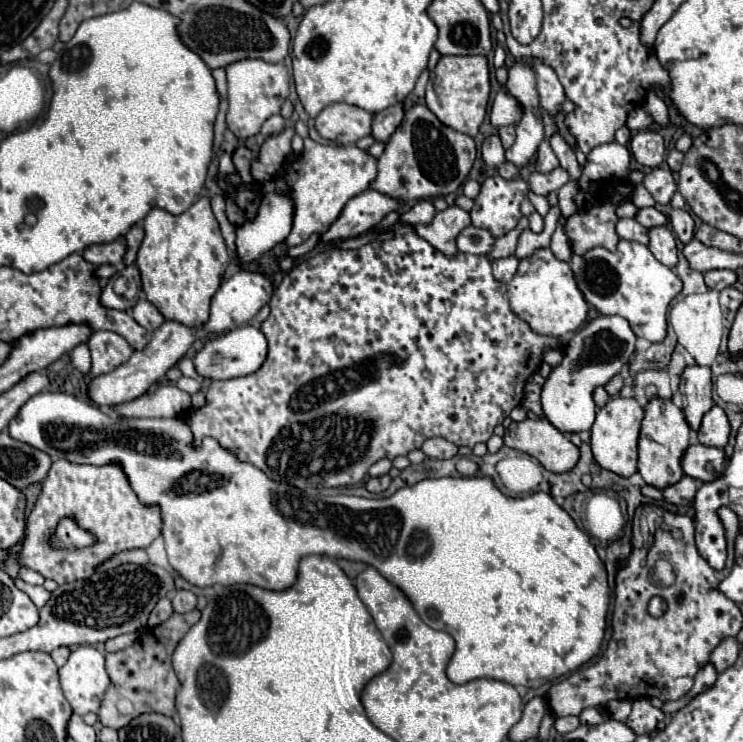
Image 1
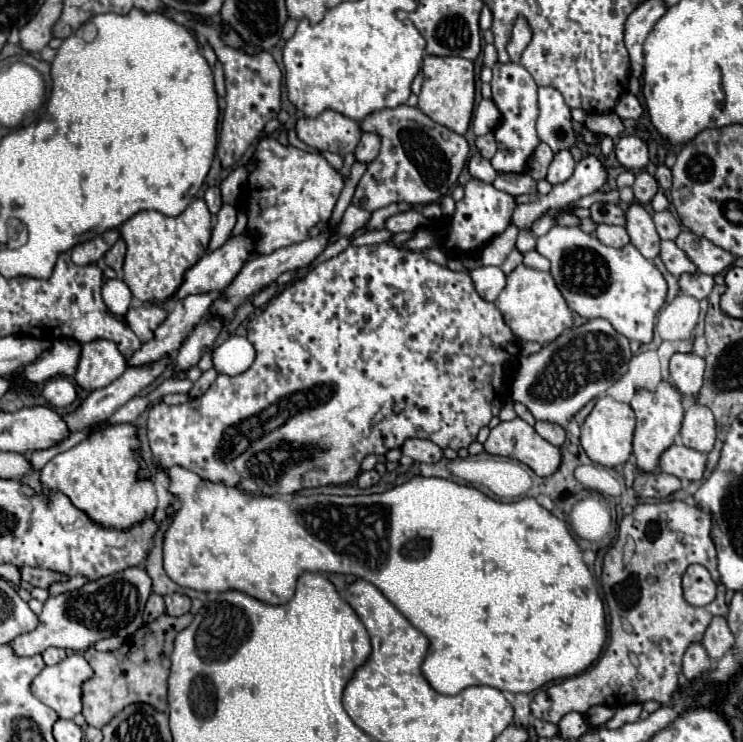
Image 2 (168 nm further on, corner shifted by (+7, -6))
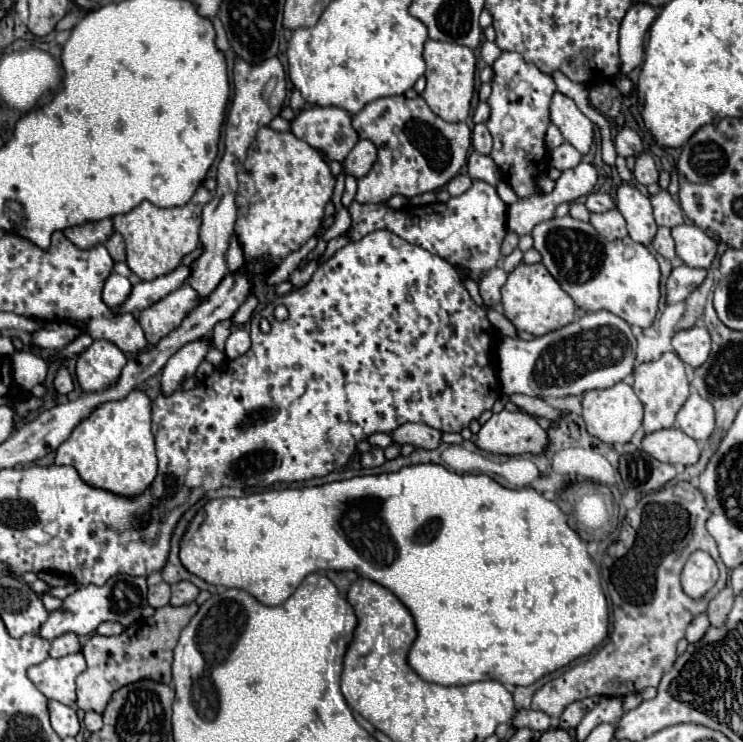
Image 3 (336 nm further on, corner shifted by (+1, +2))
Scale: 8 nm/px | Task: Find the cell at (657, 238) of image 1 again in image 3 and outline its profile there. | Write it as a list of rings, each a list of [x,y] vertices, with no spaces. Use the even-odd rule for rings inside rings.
[[[622,182],[616,188],[616,208],[624,216],[628,226],[628,236],[634,242],[648,246],[656,234],[656,222],[652,216],[652,204],[646,194],[642,194],[630,182]]]

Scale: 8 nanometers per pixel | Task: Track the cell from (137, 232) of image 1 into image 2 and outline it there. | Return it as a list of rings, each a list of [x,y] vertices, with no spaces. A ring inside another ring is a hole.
[[[120,238],[108,252],[106,252],[106,256],[104,256],[104,266],[110,266],[116,274],[118,274],[118,278],[122,278],[124,276],[124,272],[122,272],[122,264],[124,264],[124,256],[126,256],[126,242]]]

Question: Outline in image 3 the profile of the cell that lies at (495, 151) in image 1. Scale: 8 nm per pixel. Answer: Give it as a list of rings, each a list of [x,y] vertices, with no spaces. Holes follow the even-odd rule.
[[[472,152],[470,158],[468,158],[468,174],[470,174],[472,180],[484,180],[484,182],[488,182],[492,186],[496,186],[502,180],[500,170],[492,162],[492,158],[482,156],[478,152]]]

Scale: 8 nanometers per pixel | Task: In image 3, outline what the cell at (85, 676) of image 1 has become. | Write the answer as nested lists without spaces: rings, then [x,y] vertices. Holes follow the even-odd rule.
[[[68,654],[64,658],[46,658],[42,664],[28,668],[28,678],[34,686],[50,700],[58,700],[66,706],[76,706],[76,686],[74,680],[84,672],[86,660],[78,654]]]

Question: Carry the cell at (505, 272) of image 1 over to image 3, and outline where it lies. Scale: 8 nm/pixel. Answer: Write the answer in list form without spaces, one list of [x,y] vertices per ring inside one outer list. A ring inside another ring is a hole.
[[[502,268],[488,270],[480,280],[480,296],[486,308],[494,308],[500,302],[500,290],[506,282],[506,272]]]

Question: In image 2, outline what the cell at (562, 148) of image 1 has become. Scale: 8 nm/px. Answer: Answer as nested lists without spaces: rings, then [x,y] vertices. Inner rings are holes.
[[[550,86],[538,88],[538,138],[552,148],[552,152],[560,152],[574,146],[576,134],[572,128],[570,108],[564,104],[564,98],[558,90]]]

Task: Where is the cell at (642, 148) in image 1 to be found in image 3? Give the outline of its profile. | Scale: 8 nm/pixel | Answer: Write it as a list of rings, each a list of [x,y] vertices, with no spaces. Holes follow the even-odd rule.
[[[622,128],[614,138],[614,146],[616,146],[616,152],[624,158],[636,156],[642,152],[642,140],[632,128]]]

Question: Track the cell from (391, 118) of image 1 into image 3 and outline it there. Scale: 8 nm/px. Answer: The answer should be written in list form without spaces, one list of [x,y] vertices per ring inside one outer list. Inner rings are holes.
[[[360,140],[352,152],[346,156],[344,160],[344,172],[354,176],[354,178],[362,178],[370,172],[372,164],[376,162],[376,146],[370,140]]]

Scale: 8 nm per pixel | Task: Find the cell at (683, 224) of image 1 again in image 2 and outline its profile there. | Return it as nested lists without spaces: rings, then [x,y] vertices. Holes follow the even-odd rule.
[[[670,210],[656,212],[654,214],[654,224],[656,224],[656,230],[658,230],[658,234],[660,234],[662,240],[676,240],[676,236],[682,230],[678,218]]]

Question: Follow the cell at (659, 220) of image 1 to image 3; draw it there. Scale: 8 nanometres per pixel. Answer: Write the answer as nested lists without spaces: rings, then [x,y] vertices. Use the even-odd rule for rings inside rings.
[[[600,192],[588,194],[584,206],[586,206],[590,212],[606,212],[606,210],[616,208],[616,204],[612,202],[612,198],[610,198],[608,194],[600,194]]]

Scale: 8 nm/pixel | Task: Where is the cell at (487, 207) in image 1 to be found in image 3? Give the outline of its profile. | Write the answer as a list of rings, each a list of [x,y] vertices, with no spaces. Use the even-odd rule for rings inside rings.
[[[472,182],[470,190],[462,196],[450,198],[446,204],[434,202],[426,206],[404,206],[400,210],[390,208],[388,204],[358,204],[348,206],[352,226],[348,230],[350,240],[360,240],[374,230],[390,230],[404,238],[410,244],[416,244],[456,268],[466,268],[468,278],[480,282],[482,274],[498,266],[502,254],[500,244],[506,236],[506,204],[496,194],[496,188],[486,182]]]

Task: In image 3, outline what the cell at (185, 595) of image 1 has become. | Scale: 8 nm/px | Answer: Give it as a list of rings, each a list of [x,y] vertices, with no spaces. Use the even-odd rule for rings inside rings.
[[[178,582],[178,584],[172,584],[172,600],[170,604],[172,606],[184,606],[184,604],[190,604],[196,600],[196,596],[200,594],[200,590],[192,584],[192,582]]]

